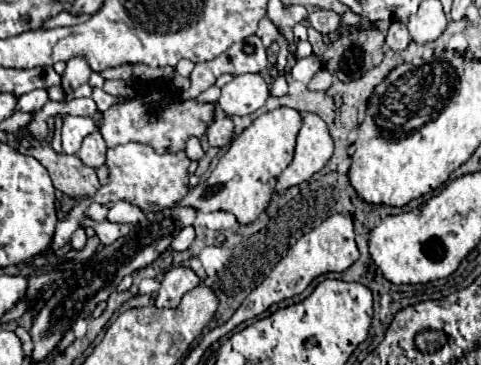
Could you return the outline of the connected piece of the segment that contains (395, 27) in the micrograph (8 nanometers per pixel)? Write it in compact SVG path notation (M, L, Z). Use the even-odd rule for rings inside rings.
M393 21L385 38L386 46L393 51L403 51L409 45L409 41L411 41L411 37L409 37L407 25L401 21Z

